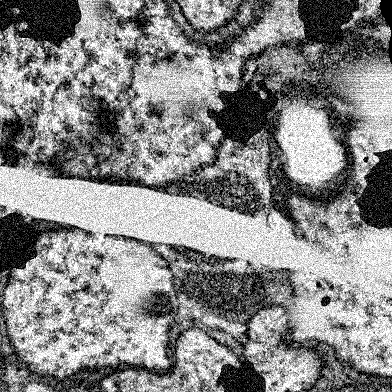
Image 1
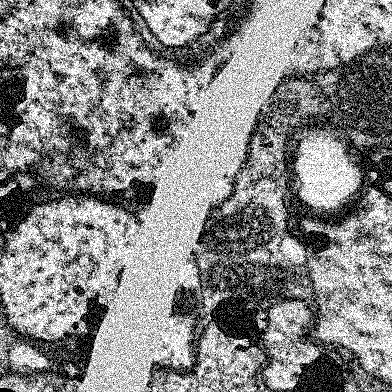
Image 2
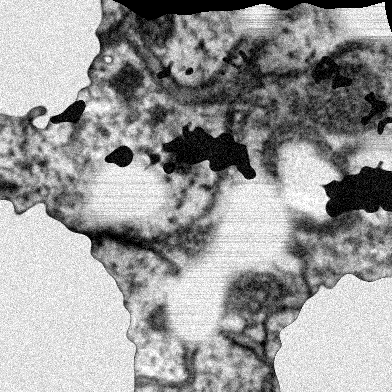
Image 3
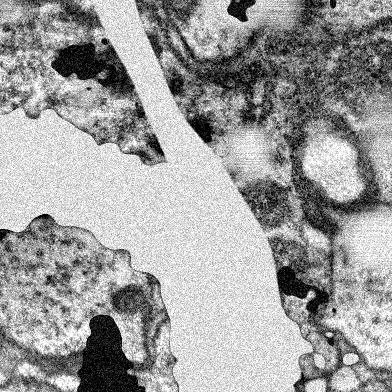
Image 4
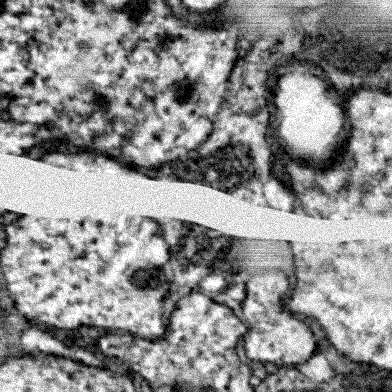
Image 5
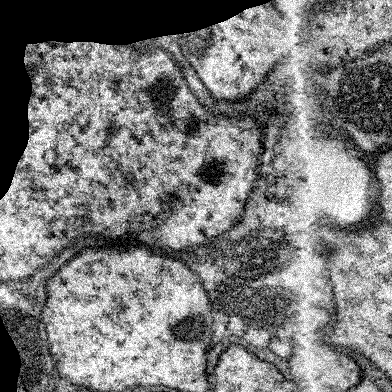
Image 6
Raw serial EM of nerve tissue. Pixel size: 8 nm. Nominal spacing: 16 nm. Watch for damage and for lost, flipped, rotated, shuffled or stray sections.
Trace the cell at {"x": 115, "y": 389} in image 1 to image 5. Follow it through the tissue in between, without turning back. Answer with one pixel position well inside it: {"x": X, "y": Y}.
{"x": 199, "y": 354}

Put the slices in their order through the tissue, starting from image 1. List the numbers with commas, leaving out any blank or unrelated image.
1, 2, 5, 3, 6, 4

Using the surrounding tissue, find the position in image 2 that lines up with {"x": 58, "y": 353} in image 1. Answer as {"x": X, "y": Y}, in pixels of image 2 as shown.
{"x": 47, "y": 318}

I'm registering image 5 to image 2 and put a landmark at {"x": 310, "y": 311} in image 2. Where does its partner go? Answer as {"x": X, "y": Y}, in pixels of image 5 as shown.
{"x": 287, "y": 281}

